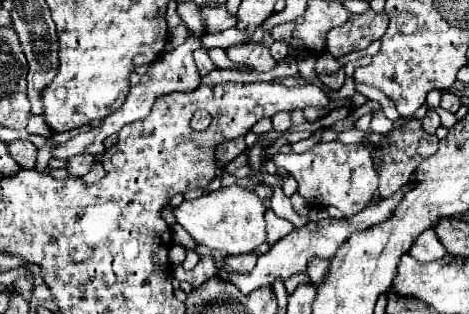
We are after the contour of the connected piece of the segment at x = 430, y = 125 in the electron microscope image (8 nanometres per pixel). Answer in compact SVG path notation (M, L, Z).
M427 111L427 115L421 119L421 125L423 125L423 129L425 129L427 133L435 133L435 129L441 125L439 115L437 115L435 111Z

